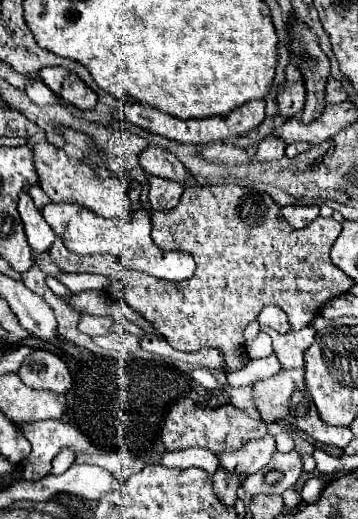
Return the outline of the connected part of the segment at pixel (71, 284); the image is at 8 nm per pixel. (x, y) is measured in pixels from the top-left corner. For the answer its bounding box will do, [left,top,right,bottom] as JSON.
[56,273,108,294]

